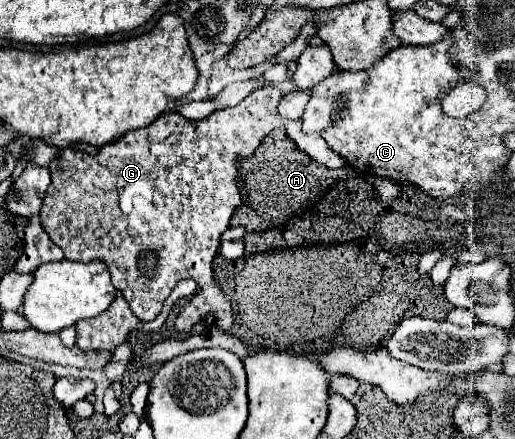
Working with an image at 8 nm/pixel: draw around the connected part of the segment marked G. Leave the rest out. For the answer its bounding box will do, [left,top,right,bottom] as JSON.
[41,87,345,333]

